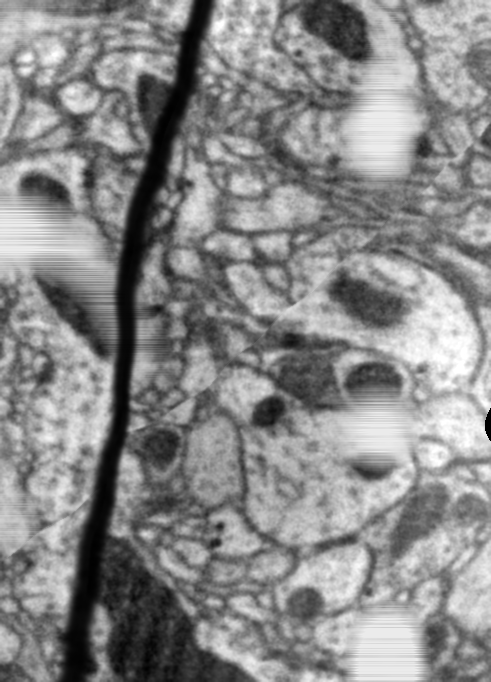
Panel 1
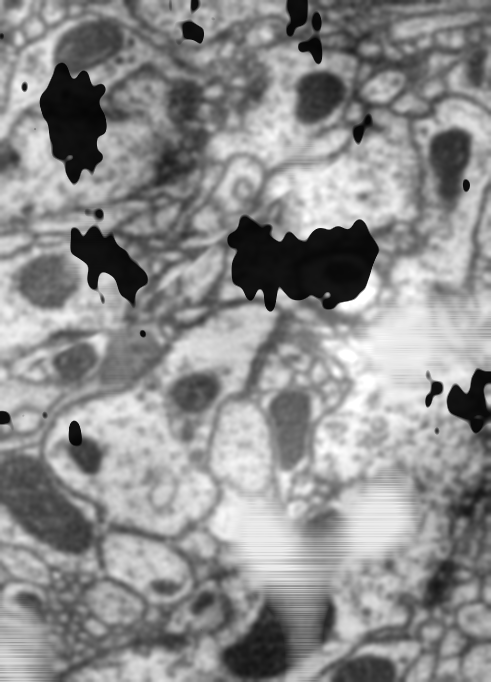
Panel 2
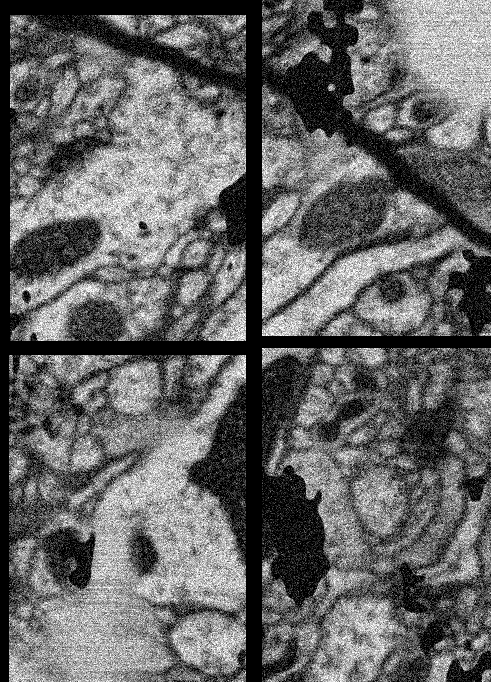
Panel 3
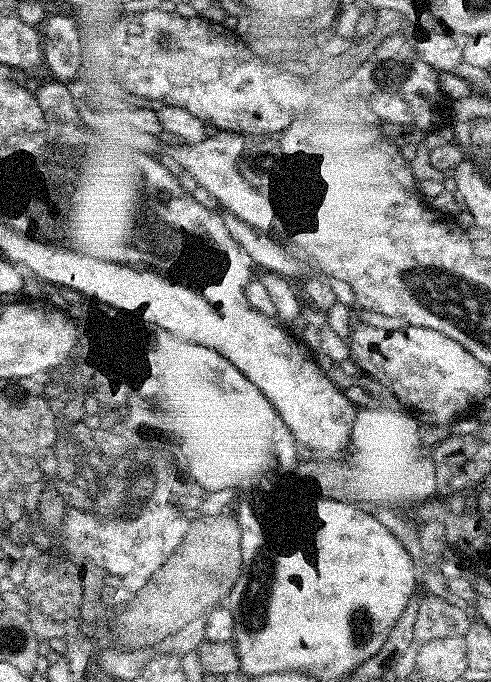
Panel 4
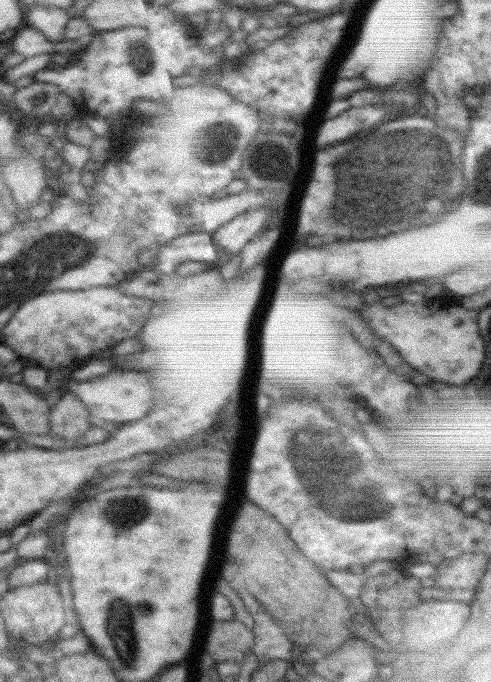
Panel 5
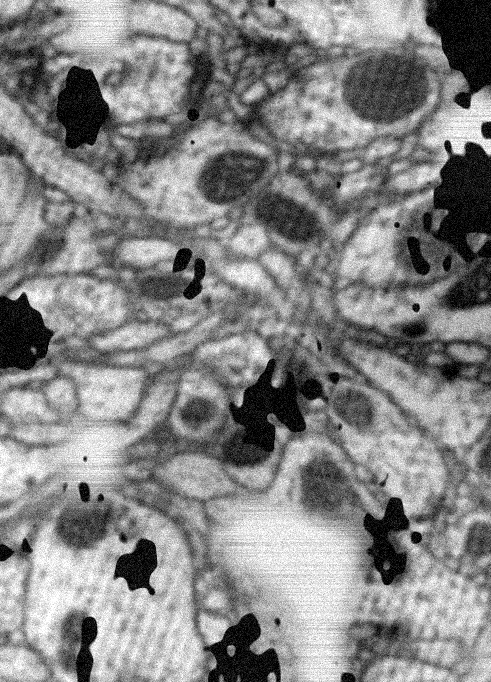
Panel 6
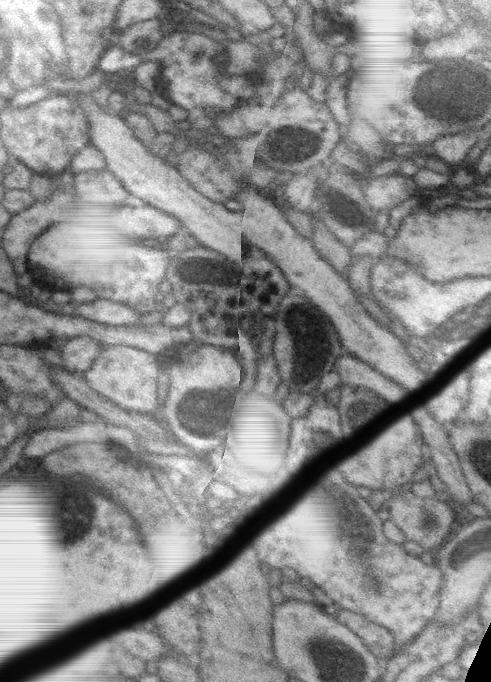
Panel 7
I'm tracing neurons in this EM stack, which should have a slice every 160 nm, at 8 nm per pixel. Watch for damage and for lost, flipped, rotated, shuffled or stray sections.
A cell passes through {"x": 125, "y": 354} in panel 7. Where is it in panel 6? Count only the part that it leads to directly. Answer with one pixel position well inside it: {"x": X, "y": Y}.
{"x": 104, "y": 394}

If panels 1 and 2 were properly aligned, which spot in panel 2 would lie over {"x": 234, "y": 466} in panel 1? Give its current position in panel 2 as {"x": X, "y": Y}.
{"x": 215, "y": 436}

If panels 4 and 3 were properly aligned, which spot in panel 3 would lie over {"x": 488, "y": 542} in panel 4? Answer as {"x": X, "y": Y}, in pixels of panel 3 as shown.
{"x": 21, "y": 491}

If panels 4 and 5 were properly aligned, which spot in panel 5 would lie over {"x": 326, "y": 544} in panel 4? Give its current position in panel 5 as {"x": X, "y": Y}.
{"x": 164, "y": 521}

